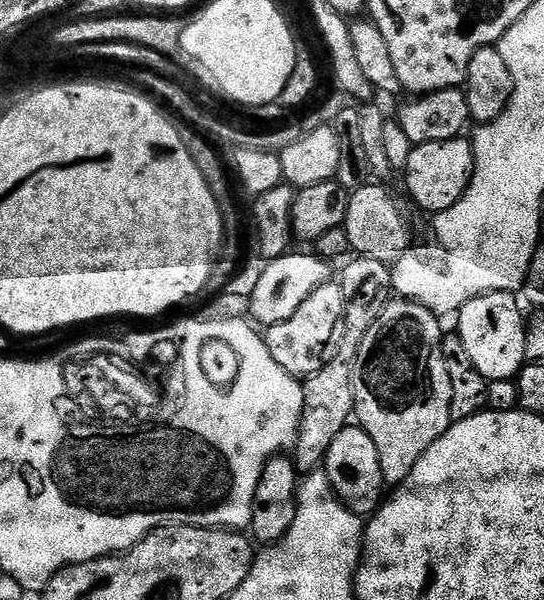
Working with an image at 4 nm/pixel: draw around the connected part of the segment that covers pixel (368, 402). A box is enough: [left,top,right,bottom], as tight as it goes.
[354,299,452,487]

